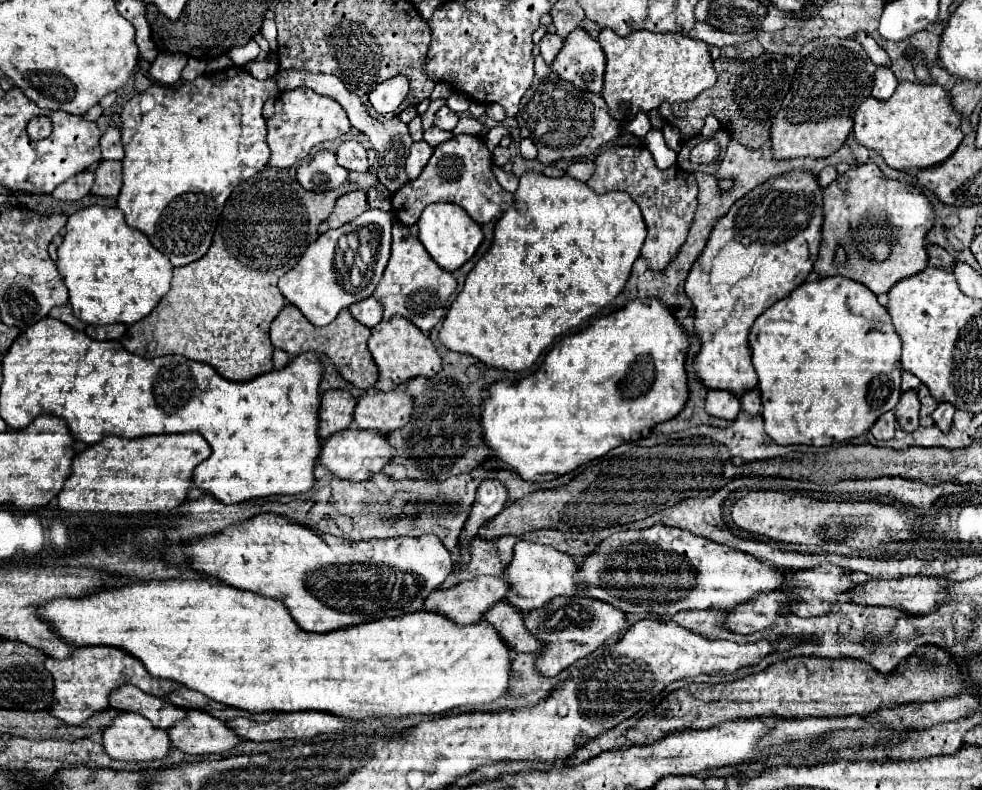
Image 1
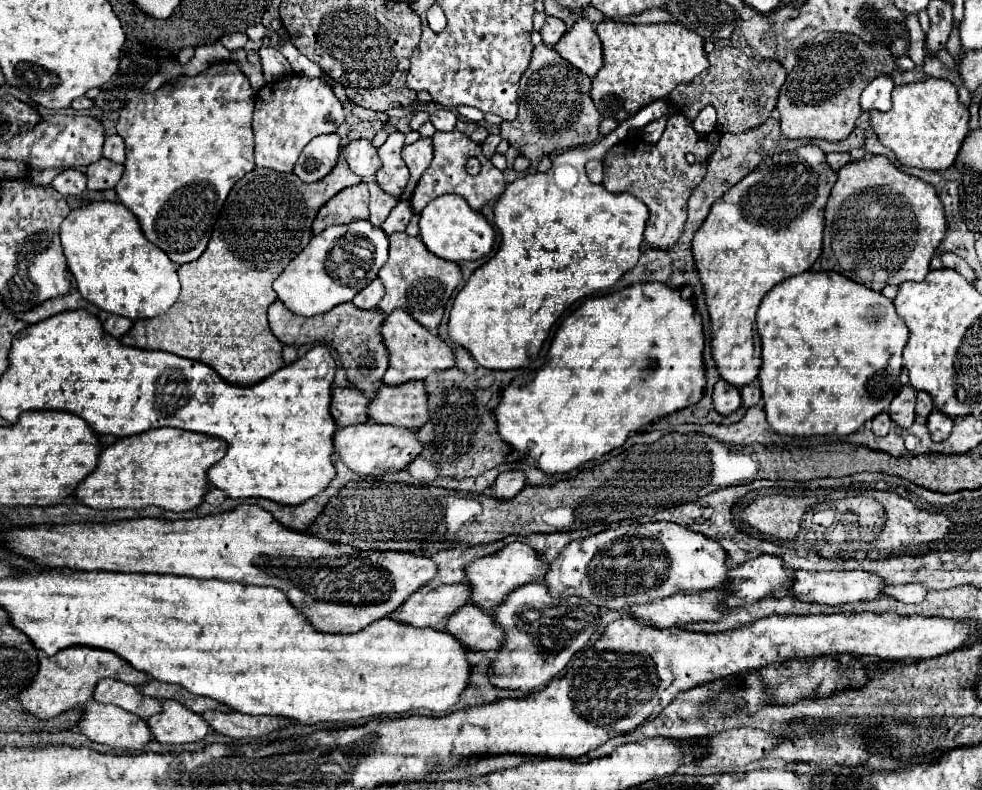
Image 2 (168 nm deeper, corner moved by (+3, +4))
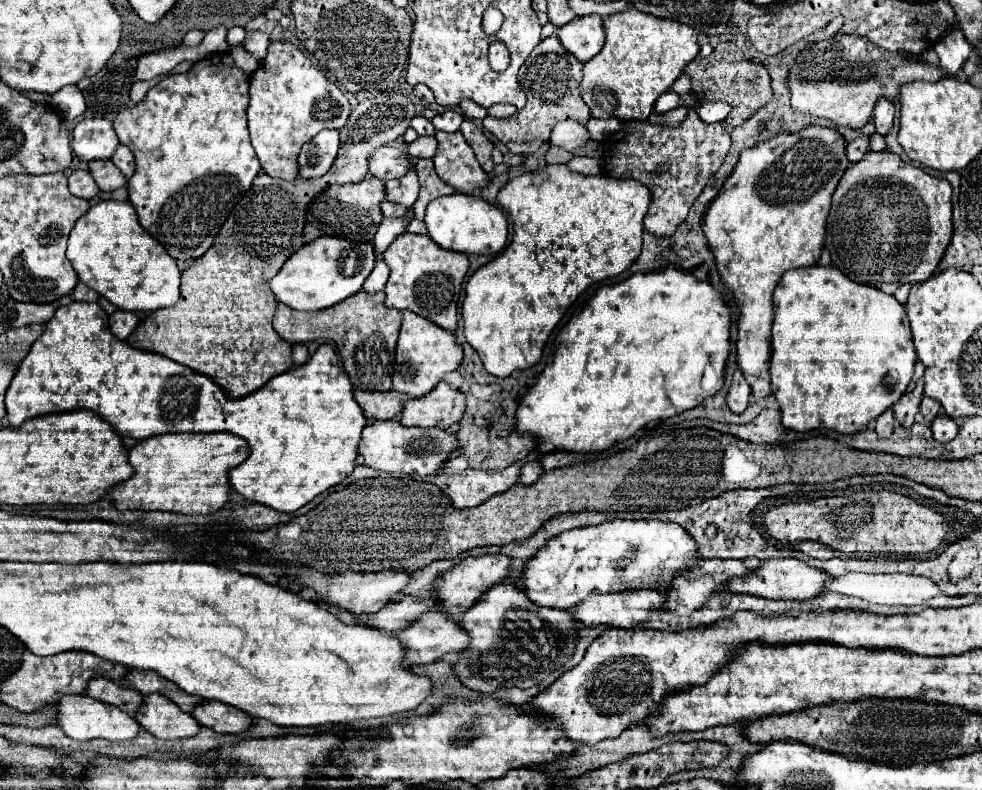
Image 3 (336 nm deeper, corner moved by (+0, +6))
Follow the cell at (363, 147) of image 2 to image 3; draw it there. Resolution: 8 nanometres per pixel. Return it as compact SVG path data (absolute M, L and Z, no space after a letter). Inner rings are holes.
M392 145L378 147L368 159L368 175L382 181L390 181L398 175L404 175L410 167L412 167L412 161L406 155L406 151L400 151Z

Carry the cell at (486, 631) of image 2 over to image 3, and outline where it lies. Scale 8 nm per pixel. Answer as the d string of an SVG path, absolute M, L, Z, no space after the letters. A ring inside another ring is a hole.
M442 611L422 615L414 627L396 633L406 647L410 647L410 663L432 663L444 659L448 653L460 653L470 647L472 637L460 621Z

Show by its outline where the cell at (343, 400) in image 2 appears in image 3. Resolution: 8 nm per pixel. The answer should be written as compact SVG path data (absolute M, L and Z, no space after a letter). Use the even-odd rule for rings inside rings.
M390 389L386 393L370 393L370 391L354 391L356 403L362 407L366 423L374 423L380 419L392 419L398 417L402 411L402 399L406 399L402 393Z

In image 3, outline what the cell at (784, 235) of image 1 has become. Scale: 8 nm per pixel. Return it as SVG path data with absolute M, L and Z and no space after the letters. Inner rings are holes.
M808 127L806 131L798 131L796 135L776 135L774 139L760 143L760 147L754 147L740 155L732 177L726 179L720 195L712 201L704 217L704 235L708 239L710 251L714 253L718 275L722 279L722 285L732 291L740 313L736 363L746 377L760 377L768 371L772 291L776 283L788 269L812 267L820 259L830 199L842 173L850 165L844 155L844 147L846 143L842 135L824 127Z

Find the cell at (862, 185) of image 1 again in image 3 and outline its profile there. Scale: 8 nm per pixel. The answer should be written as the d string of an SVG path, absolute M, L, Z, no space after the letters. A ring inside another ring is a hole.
M882 151L882 153L866 153L862 161L858 163L852 163L846 173L842 175L836 191L834 191L834 197L832 197L832 209L830 209L830 215L828 215L828 223L826 223L826 249L830 251L830 257L832 257L832 265L838 267L846 277L850 277L852 281L856 283L862 283L862 285L870 285L870 287L876 287L888 295L892 295L896 291L896 287L900 287L902 283L920 283L920 281L926 281L932 277L936 265L940 263L948 243L950 243L950 237L952 237L952 187L946 179L936 179L928 173L924 173L922 169L902 161L898 155L890 153L890 151Z

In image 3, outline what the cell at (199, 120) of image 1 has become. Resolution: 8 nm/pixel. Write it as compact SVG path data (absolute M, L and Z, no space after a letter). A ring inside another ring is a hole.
M216 53L204 61L198 61L192 65L192 69L188 73L182 73L182 75L168 75L164 77L156 87L152 87L144 101L138 103L136 107L130 107L130 109L124 109L118 113L118 117L114 119L114 129L116 129L116 135L118 139L128 145L136 157L136 171L134 175L128 179L128 199L132 203L132 207L136 209L138 213L138 221L140 225L156 239L160 241L166 251L176 259L176 261L192 261L192 259L198 259L200 255L204 255L214 237L218 235L222 223L226 221L226 217L230 215L232 207L238 203L238 199L250 189L252 185L252 179L262 171L260 169L260 163L256 159L256 153L252 149L252 143L250 143L250 135L248 135L248 125L246 125L246 109L248 109L248 75L244 75L236 65L234 61L230 59L230 53Z

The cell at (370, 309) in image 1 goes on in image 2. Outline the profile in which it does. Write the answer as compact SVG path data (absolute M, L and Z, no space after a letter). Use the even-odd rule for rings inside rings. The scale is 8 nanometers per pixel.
M375 277L375 281L371 281L365 289L361 289L359 295L355 295L353 303L359 307L359 309L375 309L381 301L381 297L385 295L385 287L381 283L379 277Z

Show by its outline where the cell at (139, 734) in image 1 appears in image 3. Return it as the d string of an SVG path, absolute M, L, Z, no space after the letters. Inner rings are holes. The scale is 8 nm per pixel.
M64 695L58 703L58 725L64 729L66 735L78 741L88 741L96 737L108 741L132 741L140 733L140 725L134 717L110 703L102 703L88 695Z

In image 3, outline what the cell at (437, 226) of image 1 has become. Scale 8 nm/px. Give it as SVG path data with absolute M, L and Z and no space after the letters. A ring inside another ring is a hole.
M452 193L438 197L428 203L426 207L426 219L428 235L434 243L438 243L442 249L458 251L458 253L474 253L474 255L498 255L508 239L508 221L506 215L490 205L488 201L476 197L476 195L462 195Z

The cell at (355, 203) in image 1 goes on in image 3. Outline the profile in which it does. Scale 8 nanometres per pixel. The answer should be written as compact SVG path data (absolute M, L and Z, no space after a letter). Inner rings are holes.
M368 177L368 179L364 179L360 183L354 183L354 185L334 185L334 187L330 187L328 191L320 193L308 207L308 219L306 219L306 227L304 227L304 241L310 243L312 239L322 237L322 235L338 235L338 237L344 237L344 239L350 239L350 241L372 241L380 221L384 219L384 215L380 213L382 199L384 199L384 181L374 179L374 177Z

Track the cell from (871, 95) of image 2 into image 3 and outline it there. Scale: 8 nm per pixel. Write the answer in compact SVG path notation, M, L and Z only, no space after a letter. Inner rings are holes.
M888 97L878 99L878 103L874 107L874 117L872 117L872 121L876 125L876 133L880 133L880 135L888 133L888 129L892 127L892 121L894 121L894 111L896 109Z

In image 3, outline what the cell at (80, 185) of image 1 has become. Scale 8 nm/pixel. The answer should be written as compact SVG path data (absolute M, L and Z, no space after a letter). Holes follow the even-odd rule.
M84 169L72 171L72 175L68 177L68 189L72 195L82 197L82 199L92 199L98 193L98 185L94 183L92 175Z

